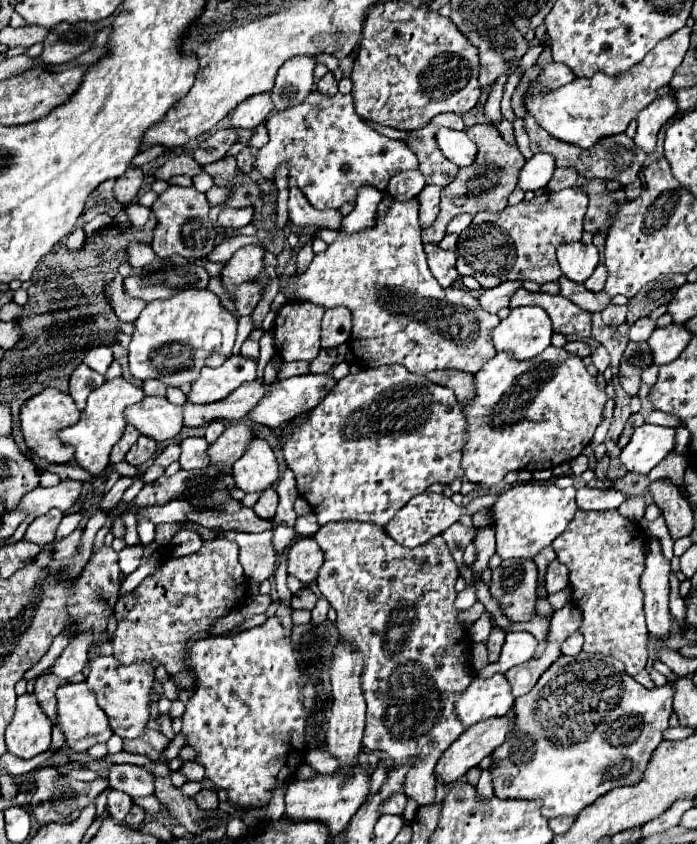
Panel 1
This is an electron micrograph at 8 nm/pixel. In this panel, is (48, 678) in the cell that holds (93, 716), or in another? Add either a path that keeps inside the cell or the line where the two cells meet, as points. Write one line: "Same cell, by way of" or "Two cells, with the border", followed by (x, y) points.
Two cells, with the border (57, 725), (58, 714), (57, 699), (55, 694), (58, 690), (58, 687), (63, 687), (67, 683)

